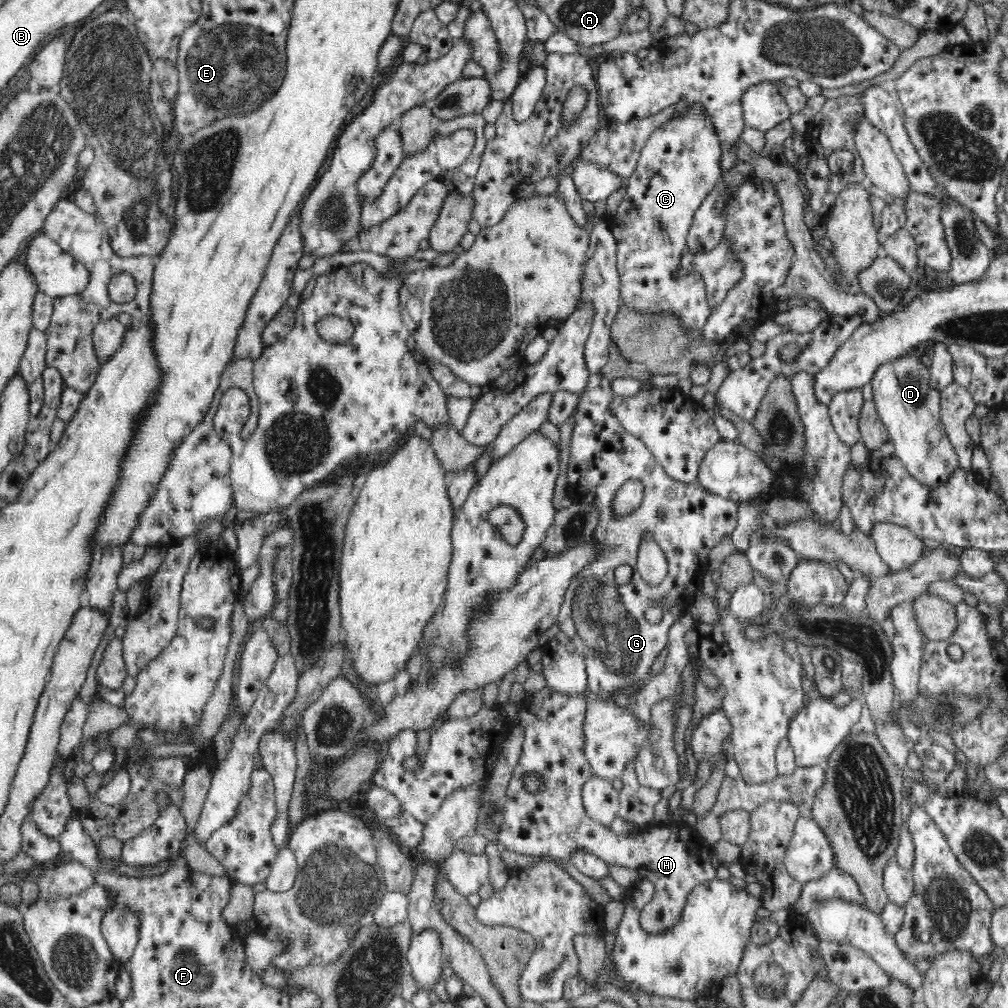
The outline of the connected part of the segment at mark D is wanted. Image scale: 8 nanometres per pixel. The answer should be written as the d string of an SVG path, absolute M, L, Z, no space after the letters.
M915 351L914 355L908 353L894 361L885 362L871 381L874 390L872 400L876 405L878 416L888 431L889 439L894 444L895 456L918 483L925 484L926 487L934 487L948 482L954 470L958 470L959 461L940 421L940 390L933 388L930 383L930 368L923 364L922 356L921 352Z

